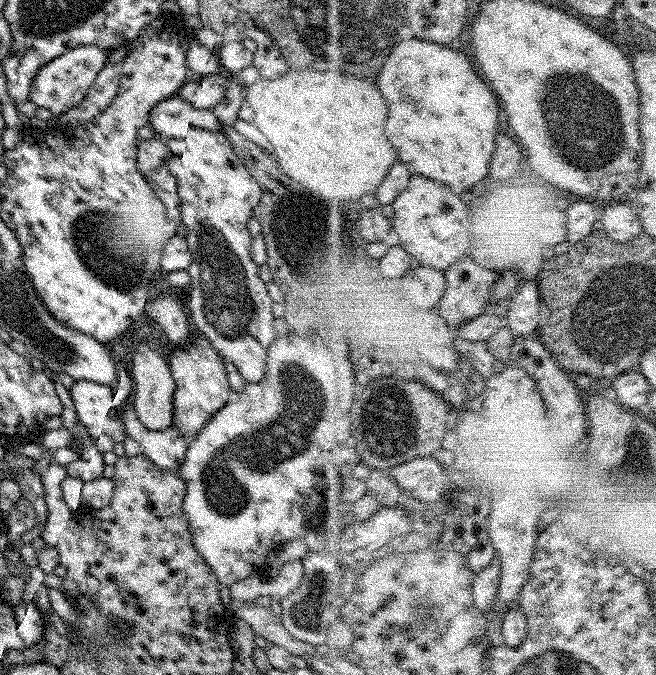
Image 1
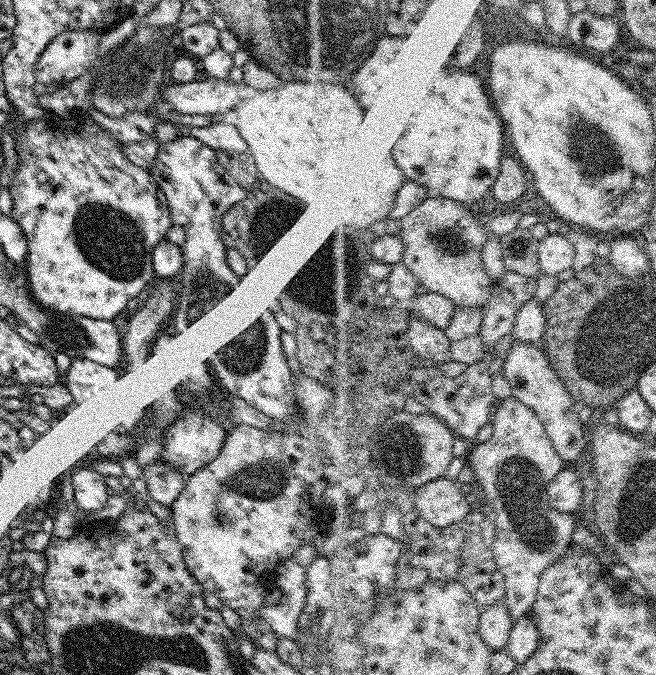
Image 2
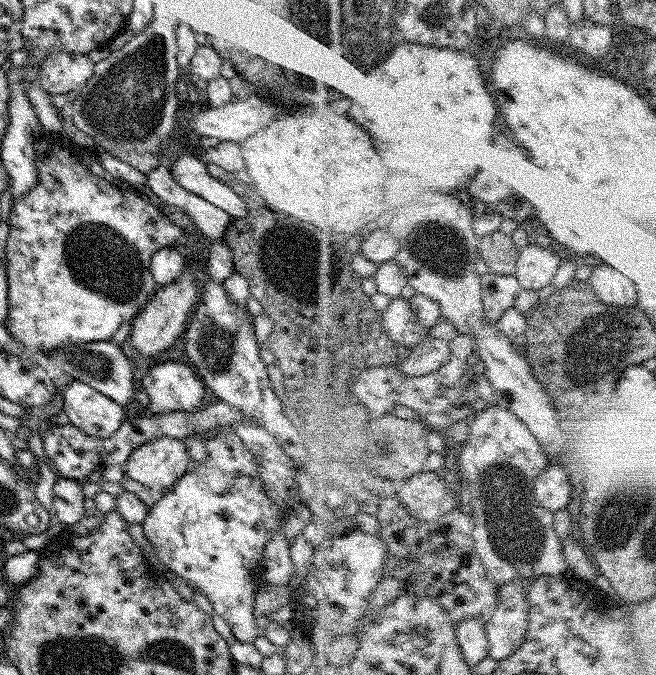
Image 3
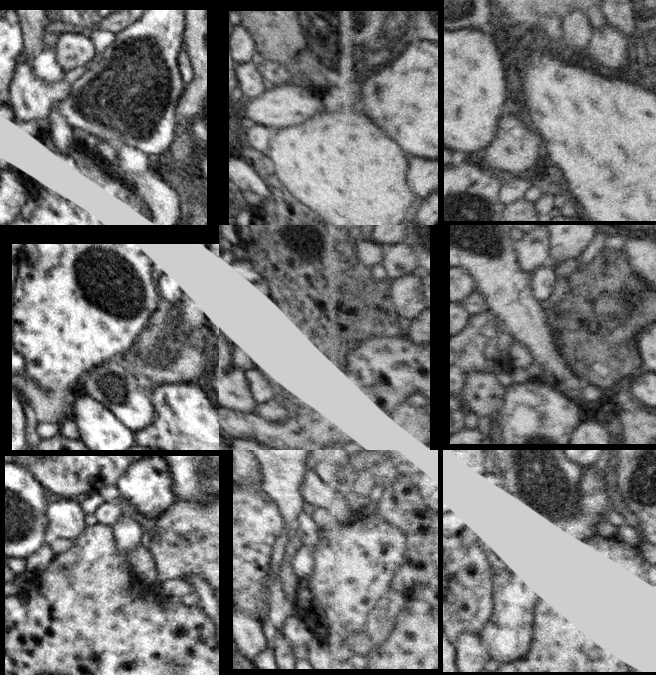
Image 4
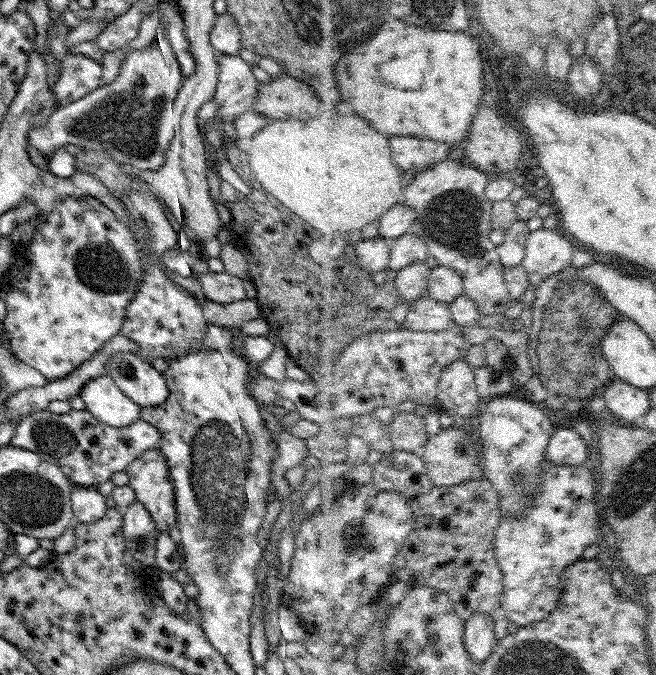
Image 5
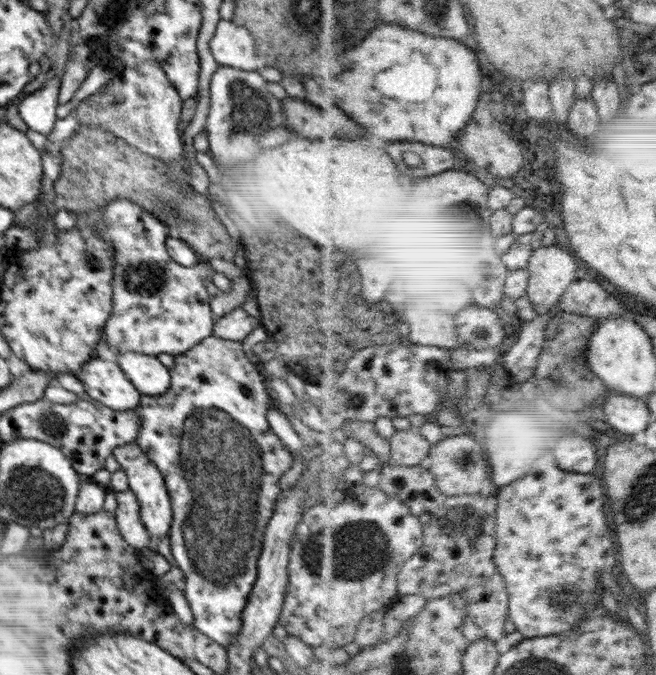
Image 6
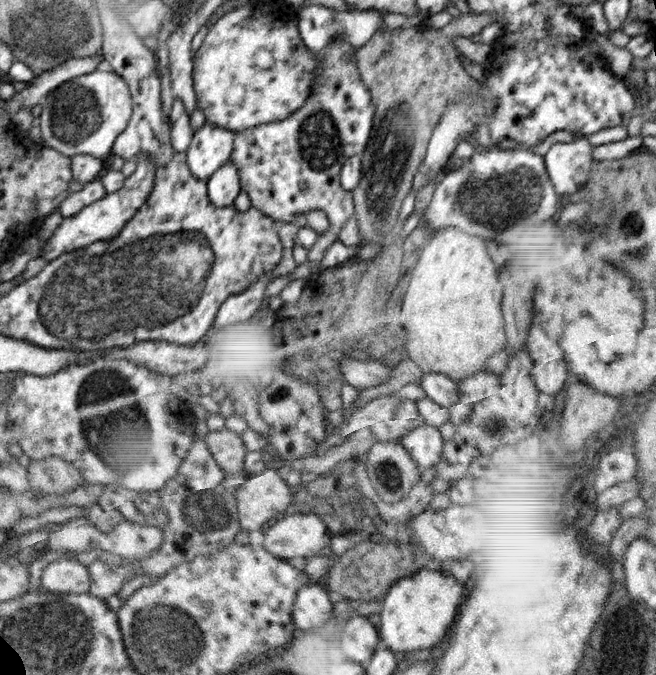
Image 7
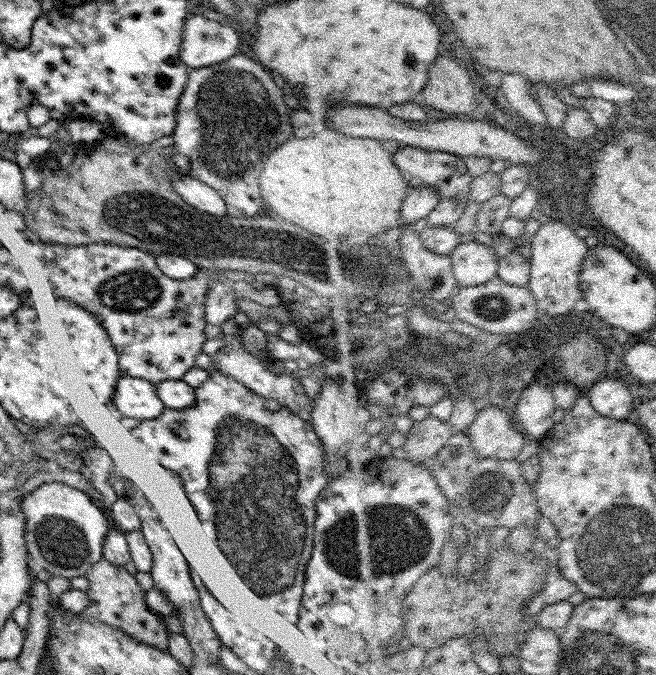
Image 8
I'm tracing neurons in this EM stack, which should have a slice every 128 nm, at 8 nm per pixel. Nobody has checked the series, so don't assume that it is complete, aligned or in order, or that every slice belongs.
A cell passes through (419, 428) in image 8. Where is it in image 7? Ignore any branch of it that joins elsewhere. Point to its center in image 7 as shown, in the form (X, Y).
(227, 450)

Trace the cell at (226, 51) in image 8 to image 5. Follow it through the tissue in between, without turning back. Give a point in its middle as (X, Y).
(225, 35)

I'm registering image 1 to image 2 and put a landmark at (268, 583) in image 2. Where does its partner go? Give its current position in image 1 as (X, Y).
(266, 561)

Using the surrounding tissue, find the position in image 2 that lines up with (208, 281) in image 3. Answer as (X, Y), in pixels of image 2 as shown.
(204, 264)

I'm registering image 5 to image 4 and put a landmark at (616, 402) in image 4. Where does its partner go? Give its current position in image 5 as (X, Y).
(590, 412)

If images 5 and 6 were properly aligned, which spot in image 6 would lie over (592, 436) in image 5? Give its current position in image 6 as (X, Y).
(594, 449)

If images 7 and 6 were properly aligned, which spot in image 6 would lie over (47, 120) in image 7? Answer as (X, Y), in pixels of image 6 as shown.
(37, 526)

